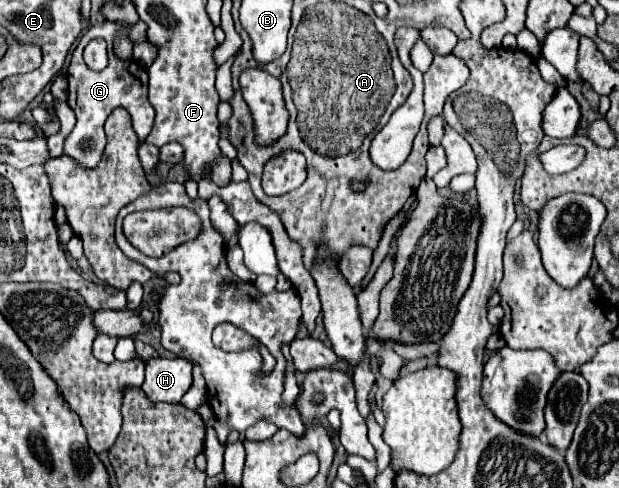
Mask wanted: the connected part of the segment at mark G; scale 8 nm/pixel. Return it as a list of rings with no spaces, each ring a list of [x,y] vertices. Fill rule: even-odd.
[[[105,21],[103,25],[93,25],[81,37],[77,49],[71,55],[71,63],[69,63],[69,69],[67,69],[67,83],[69,83],[69,99],[67,99],[67,103],[73,109],[75,117],[77,117],[77,123],[75,123],[73,131],[65,137],[63,155],[71,157],[75,161],[75,165],[79,165],[83,169],[93,169],[95,165],[99,165],[99,161],[103,157],[103,151],[105,151],[105,145],[107,145],[107,135],[103,131],[103,125],[105,125],[105,119],[109,117],[109,113],[115,107],[123,107],[123,109],[129,111],[131,121],[133,121],[133,129],[135,129],[135,133],[139,137],[139,143],[145,141],[147,133],[153,127],[155,109],[147,101],[147,85],[141,81],[139,75],[129,71],[131,61],[123,61],[123,59],[113,55],[113,39],[115,39],[115,35],[119,31],[121,31],[121,27],[117,23],[109,23],[109,21]],[[95,37],[103,37],[107,41],[107,45],[109,45],[109,65],[103,71],[93,71],[83,61],[83,49]],[[85,137],[93,141],[93,149],[91,151],[83,151],[79,147],[79,141],[85,139]]]

